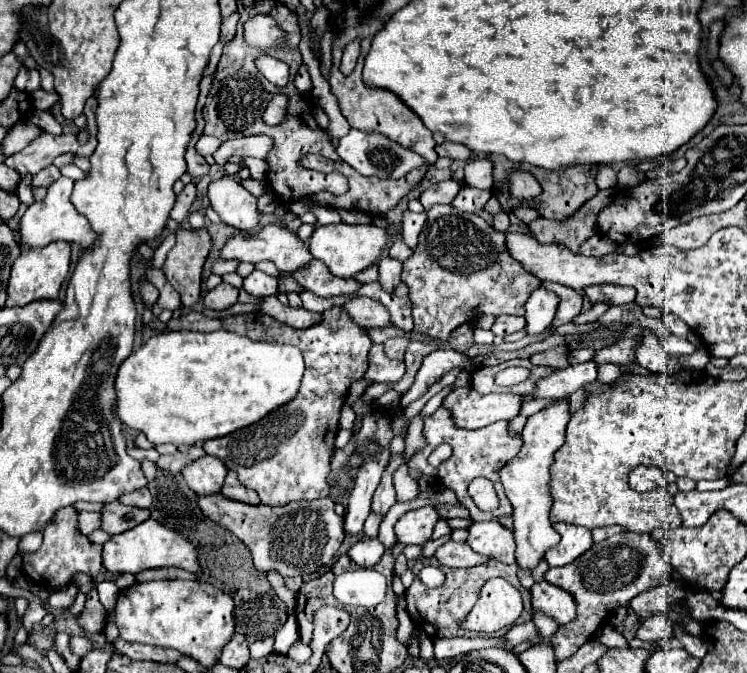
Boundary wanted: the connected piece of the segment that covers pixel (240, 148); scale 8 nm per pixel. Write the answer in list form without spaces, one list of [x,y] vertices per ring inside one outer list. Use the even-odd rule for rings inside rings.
[[[247,136],[247,138],[239,138],[239,140],[229,140],[223,142],[219,146],[219,150],[213,154],[215,164],[219,168],[223,168],[229,158],[265,158],[271,150],[271,140],[265,136]]]

